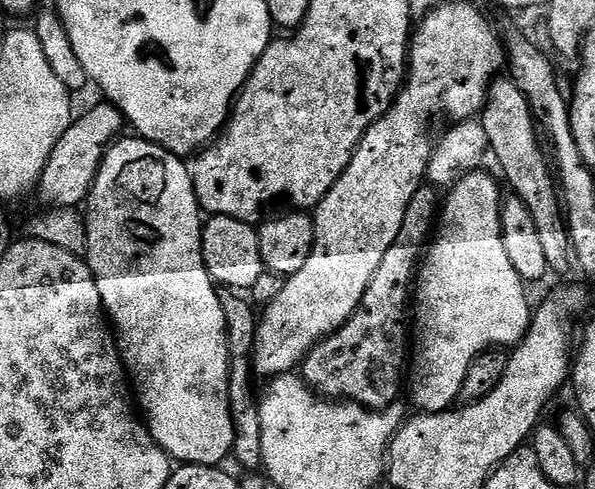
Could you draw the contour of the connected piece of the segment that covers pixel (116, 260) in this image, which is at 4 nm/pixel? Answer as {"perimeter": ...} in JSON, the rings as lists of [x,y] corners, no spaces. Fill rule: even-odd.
{"perimeter":[[[122,137],[109,147],[105,159],[93,181],[93,187],[83,206],[85,231],[87,232],[87,248],[83,255],[89,263],[91,272],[97,281],[101,305],[115,331],[117,349],[121,352],[121,360],[125,363],[132,389],[135,391],[135,402],[143,415],[151,436],[155,439],[170,459],[177,464],[190,466],[221,466],[224,458],[233,453],[233,417],[229,407],[229,329],[223,316],[223,304],[218,287],[213,277],[207,272],[203,252],[201,251],[201,232],[203,229],[203,211],[197,203],[197,193],[193,187],[193,176],[190,167],[182,159],[162,146],[146,142],[140,137]]]}

